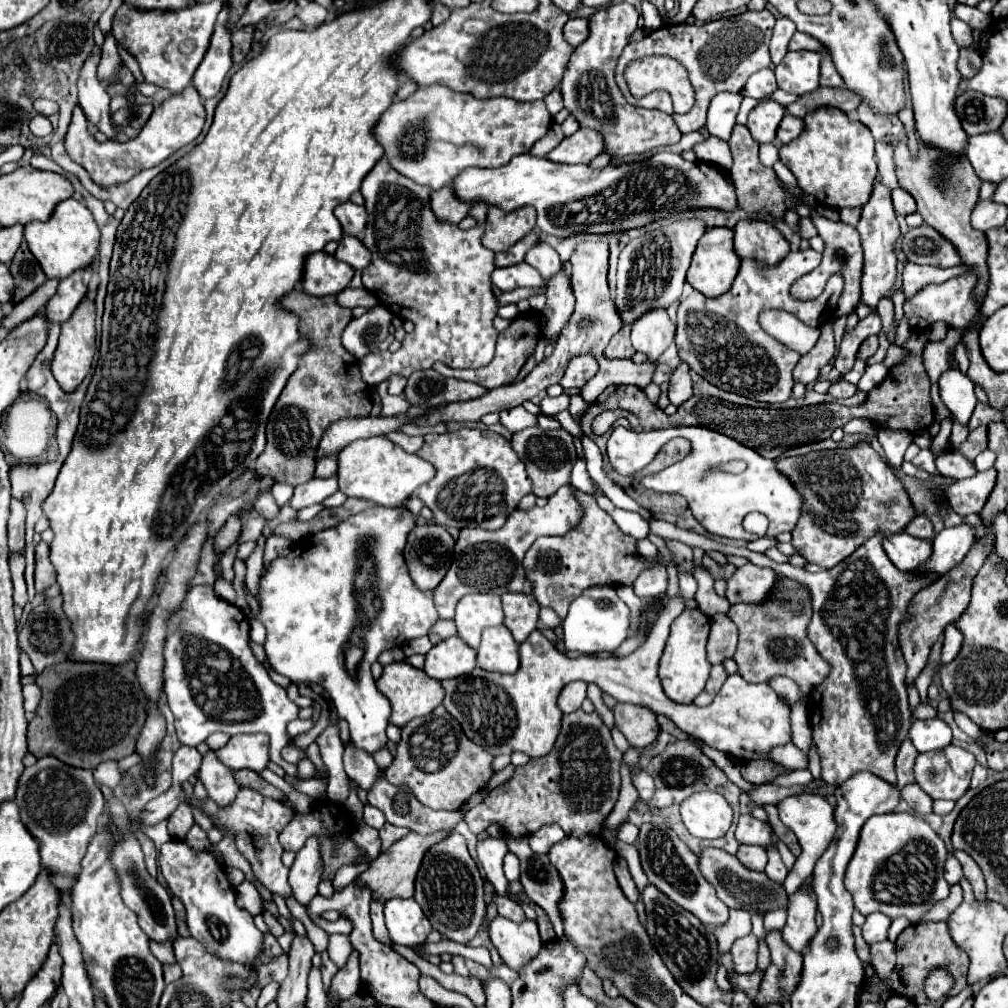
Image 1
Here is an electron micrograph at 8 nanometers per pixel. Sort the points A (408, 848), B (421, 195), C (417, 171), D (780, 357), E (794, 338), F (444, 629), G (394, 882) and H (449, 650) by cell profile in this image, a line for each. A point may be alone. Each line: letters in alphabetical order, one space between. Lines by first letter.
A G
B
C
D
E
F
H

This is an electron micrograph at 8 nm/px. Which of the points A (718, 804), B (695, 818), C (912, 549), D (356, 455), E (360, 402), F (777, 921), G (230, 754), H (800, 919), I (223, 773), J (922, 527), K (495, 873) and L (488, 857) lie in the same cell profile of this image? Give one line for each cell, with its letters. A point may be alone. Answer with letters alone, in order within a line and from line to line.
A B
C
D
E
F
G
H
I
J
K L

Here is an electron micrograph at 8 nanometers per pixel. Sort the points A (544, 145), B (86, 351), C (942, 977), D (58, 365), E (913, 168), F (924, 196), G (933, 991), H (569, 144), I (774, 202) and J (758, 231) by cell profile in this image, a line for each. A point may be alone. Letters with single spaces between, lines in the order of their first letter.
A
B D
C G
E F
H
I
J

